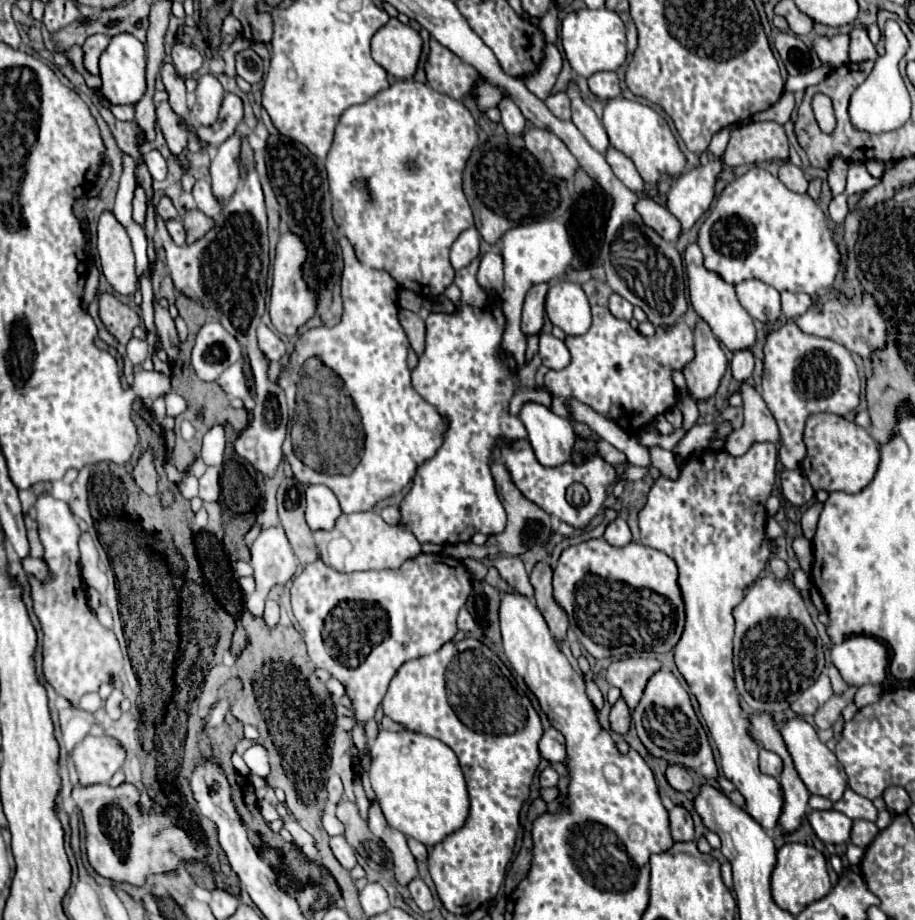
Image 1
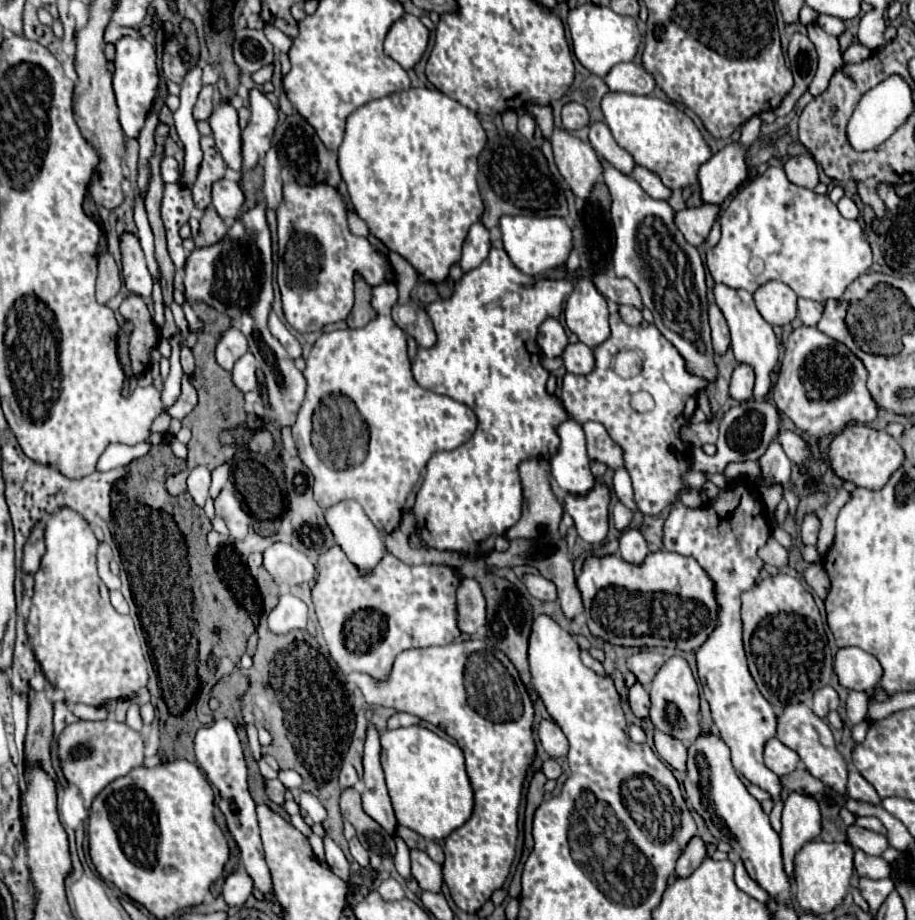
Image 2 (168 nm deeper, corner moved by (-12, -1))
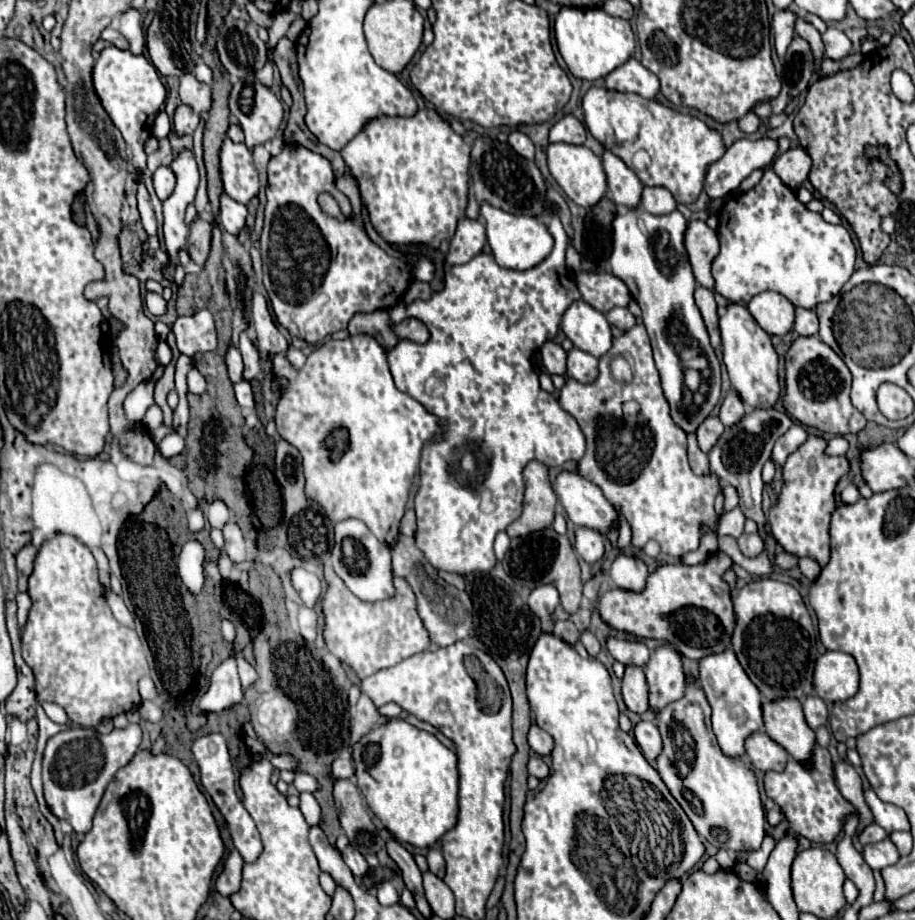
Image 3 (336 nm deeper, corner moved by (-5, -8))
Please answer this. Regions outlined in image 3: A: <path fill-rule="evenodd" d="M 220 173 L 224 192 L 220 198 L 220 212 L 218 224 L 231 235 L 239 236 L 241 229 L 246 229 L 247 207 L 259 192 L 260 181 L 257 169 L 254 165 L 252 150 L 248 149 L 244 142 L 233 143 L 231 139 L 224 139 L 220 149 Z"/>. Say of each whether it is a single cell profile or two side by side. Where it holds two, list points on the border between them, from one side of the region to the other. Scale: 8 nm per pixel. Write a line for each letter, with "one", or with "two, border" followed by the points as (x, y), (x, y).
A: two, border (223, 192), (234, 200), (245, 205)

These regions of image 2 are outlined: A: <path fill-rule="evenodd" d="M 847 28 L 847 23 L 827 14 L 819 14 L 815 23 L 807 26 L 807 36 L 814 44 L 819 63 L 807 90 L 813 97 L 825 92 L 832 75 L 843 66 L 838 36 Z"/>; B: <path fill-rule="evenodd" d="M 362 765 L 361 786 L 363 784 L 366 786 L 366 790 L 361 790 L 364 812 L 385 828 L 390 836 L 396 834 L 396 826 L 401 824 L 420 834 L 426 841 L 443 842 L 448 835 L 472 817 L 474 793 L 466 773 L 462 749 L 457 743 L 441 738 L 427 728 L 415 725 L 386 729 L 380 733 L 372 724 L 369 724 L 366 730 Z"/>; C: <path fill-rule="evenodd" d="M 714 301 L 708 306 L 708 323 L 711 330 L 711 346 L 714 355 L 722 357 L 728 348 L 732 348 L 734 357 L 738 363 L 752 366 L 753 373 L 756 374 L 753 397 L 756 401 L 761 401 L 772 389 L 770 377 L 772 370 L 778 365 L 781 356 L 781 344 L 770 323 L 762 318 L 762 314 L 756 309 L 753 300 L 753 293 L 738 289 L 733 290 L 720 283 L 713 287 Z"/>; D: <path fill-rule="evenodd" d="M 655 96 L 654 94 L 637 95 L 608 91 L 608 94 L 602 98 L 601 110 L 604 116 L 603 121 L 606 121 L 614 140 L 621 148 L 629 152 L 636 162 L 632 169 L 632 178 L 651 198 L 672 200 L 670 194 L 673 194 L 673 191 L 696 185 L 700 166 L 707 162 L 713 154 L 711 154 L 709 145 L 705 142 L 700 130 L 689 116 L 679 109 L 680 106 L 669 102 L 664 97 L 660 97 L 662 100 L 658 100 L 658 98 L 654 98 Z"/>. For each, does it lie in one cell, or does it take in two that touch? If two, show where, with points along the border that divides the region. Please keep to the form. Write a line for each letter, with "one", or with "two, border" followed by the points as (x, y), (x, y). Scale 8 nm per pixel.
A: two, border (814, 23), (817, 23), (828, 33), (837, 36)
B: two, border (381, 733), (379, 735), (380, 765), (391, 808), (397, 823)
C: two, border (715, 303), (725, 319), (730, 334), (729, 345), (731, 347)
D: two, border (636, 164), (647, 167), (673, 190)

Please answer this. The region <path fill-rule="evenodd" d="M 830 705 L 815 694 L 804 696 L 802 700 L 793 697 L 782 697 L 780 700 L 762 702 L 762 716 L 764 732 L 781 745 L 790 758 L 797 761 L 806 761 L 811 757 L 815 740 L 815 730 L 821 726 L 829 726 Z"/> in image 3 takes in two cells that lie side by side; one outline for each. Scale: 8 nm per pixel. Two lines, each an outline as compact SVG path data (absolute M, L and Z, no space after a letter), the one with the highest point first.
M815 694L804 696L801 702L805 722L813 729L813 732L818 727L829 726L828 720L830 720L831 712L829 703L823 702L823 699L820 699Z
M793 697L762 702L764 732L781 745L790 758L806 761L816 744L815 732L805 722L802 702Z

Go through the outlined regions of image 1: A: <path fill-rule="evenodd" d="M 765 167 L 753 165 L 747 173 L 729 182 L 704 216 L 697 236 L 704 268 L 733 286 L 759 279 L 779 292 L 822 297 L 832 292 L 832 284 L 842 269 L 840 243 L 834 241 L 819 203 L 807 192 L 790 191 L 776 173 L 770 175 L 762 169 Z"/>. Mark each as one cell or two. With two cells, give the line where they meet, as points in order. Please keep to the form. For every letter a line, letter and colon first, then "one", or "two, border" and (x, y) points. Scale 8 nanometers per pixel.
A: one

